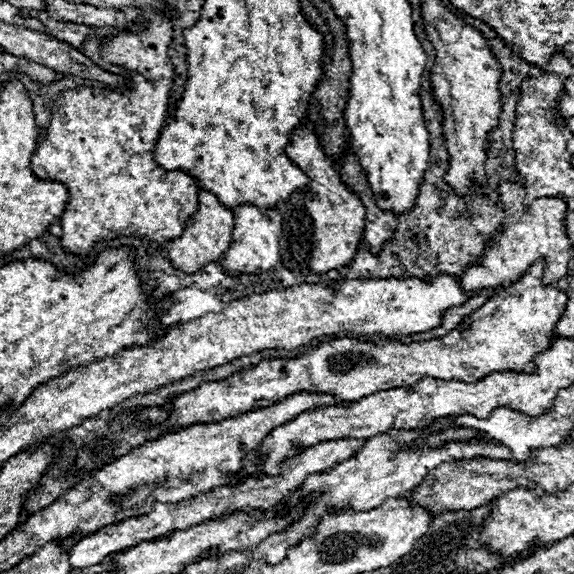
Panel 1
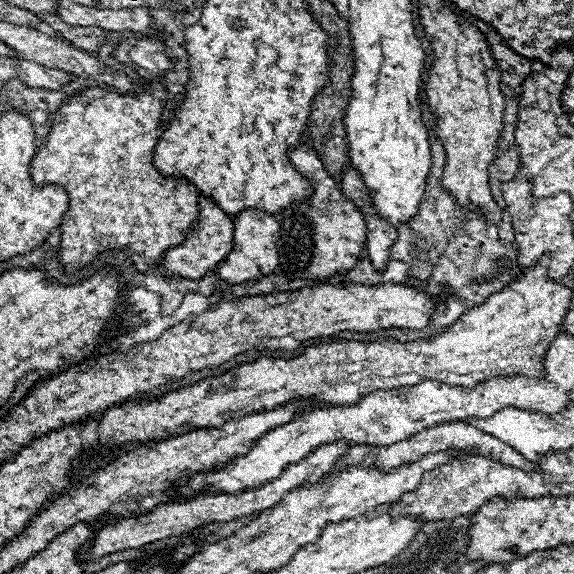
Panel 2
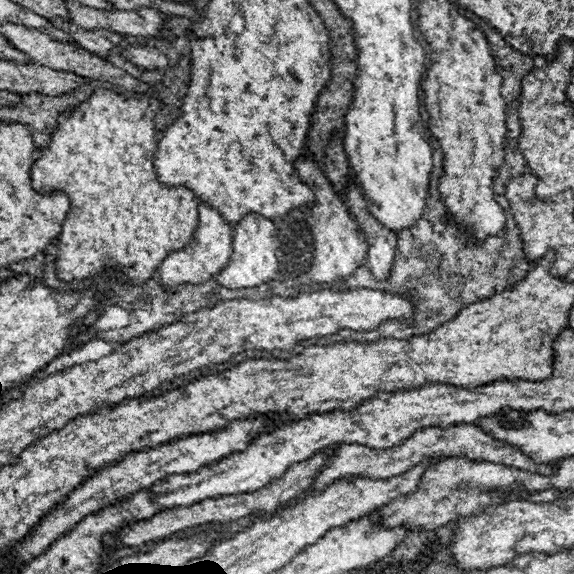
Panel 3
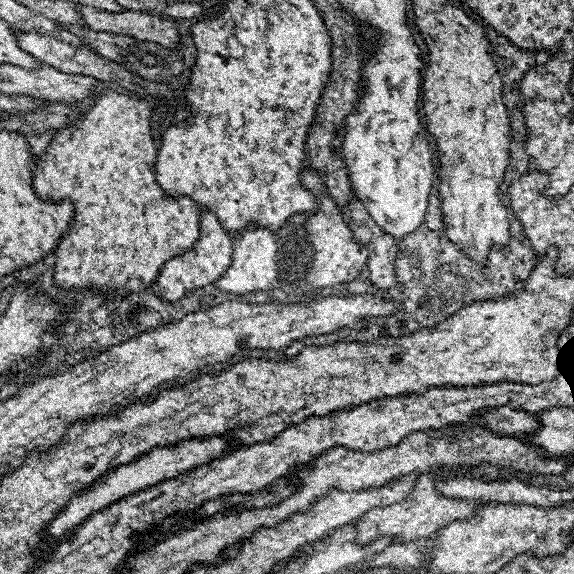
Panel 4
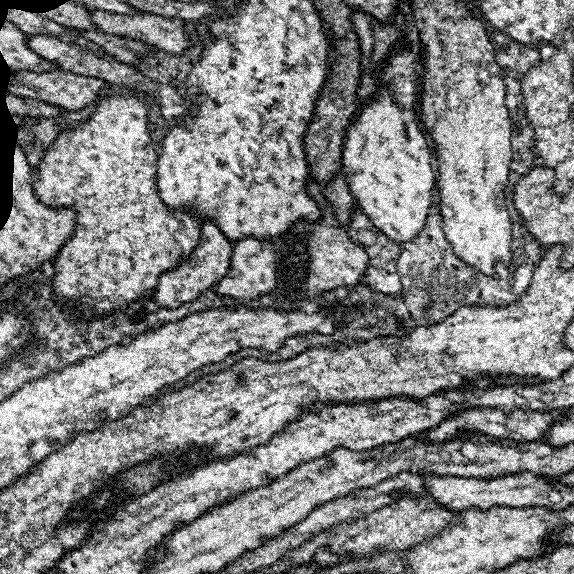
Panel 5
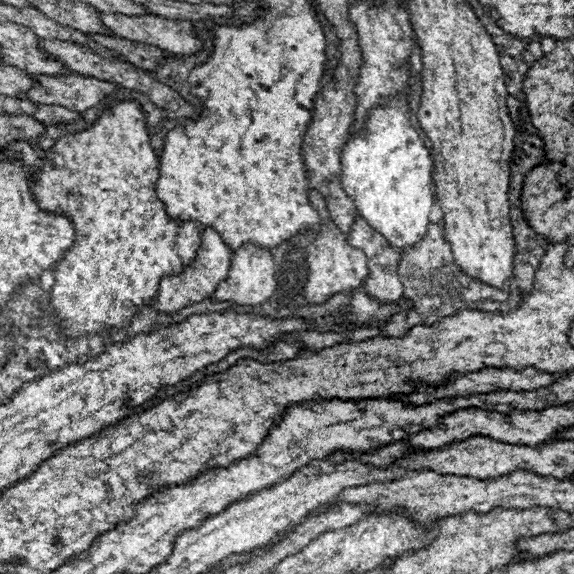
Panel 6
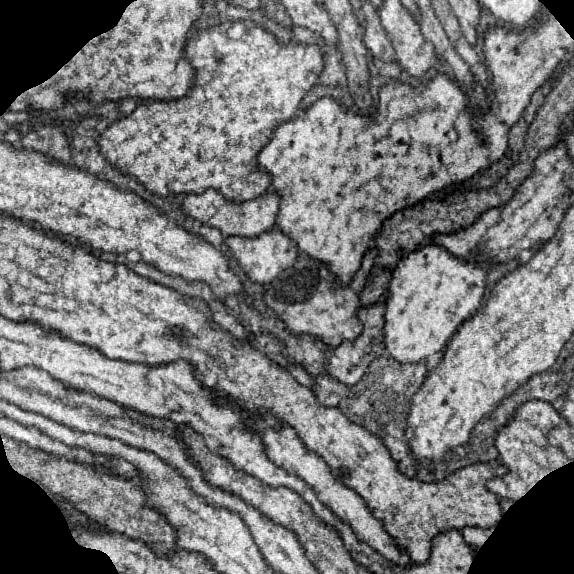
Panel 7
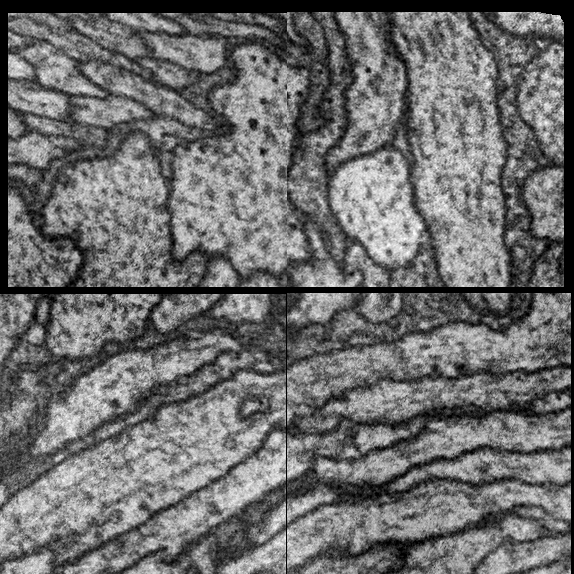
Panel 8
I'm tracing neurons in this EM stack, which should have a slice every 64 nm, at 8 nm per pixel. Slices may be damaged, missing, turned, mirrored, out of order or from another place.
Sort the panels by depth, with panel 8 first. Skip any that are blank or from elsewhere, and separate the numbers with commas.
8, 7, 6, 5, 4, 3, 2, 1

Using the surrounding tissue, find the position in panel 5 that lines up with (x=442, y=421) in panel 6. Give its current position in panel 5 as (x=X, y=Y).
(x=442, y=421)

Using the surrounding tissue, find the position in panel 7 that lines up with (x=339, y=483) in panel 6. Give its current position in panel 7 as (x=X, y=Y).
(x=170, y=453)

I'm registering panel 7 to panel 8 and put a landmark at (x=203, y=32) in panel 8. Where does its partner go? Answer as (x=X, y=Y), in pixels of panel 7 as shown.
(x=433, y=45)

